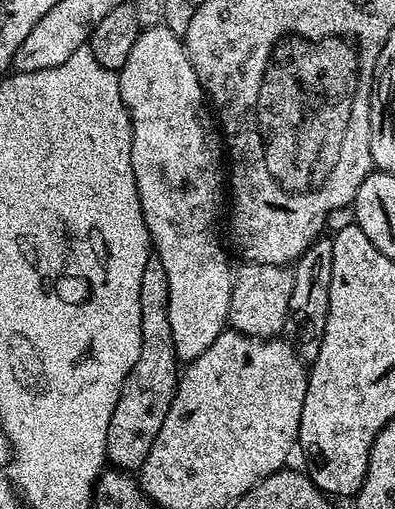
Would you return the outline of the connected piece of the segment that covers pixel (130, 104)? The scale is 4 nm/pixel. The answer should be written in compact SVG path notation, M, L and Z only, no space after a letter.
M164 25L146 27L135 37L135 45L131 49L127 61L123 61L118 74L119 93L123 97L123 105L129 111L131 121L131 169L135 173L135 185L139 189L139 201L143 209L143 221L149 230L149 242L156 258L163 261L163 269L167 269L167 285L169 286L169 316L171 317L171 337L175 337L175 353L178 360L188 361L199 357L219 337L219 333L226 330L229 322L229 306L231 305L231 289L233 288L234 268L229 268L229 259L221 248L221 231L217 226L222 226L223 211L221 215L221 191L226 190L227 175L223 170L223 135L207 106L207 96L199 77L195 77L195 69L191 69L191 61L185 52L182 36L177 35L171 28Z

